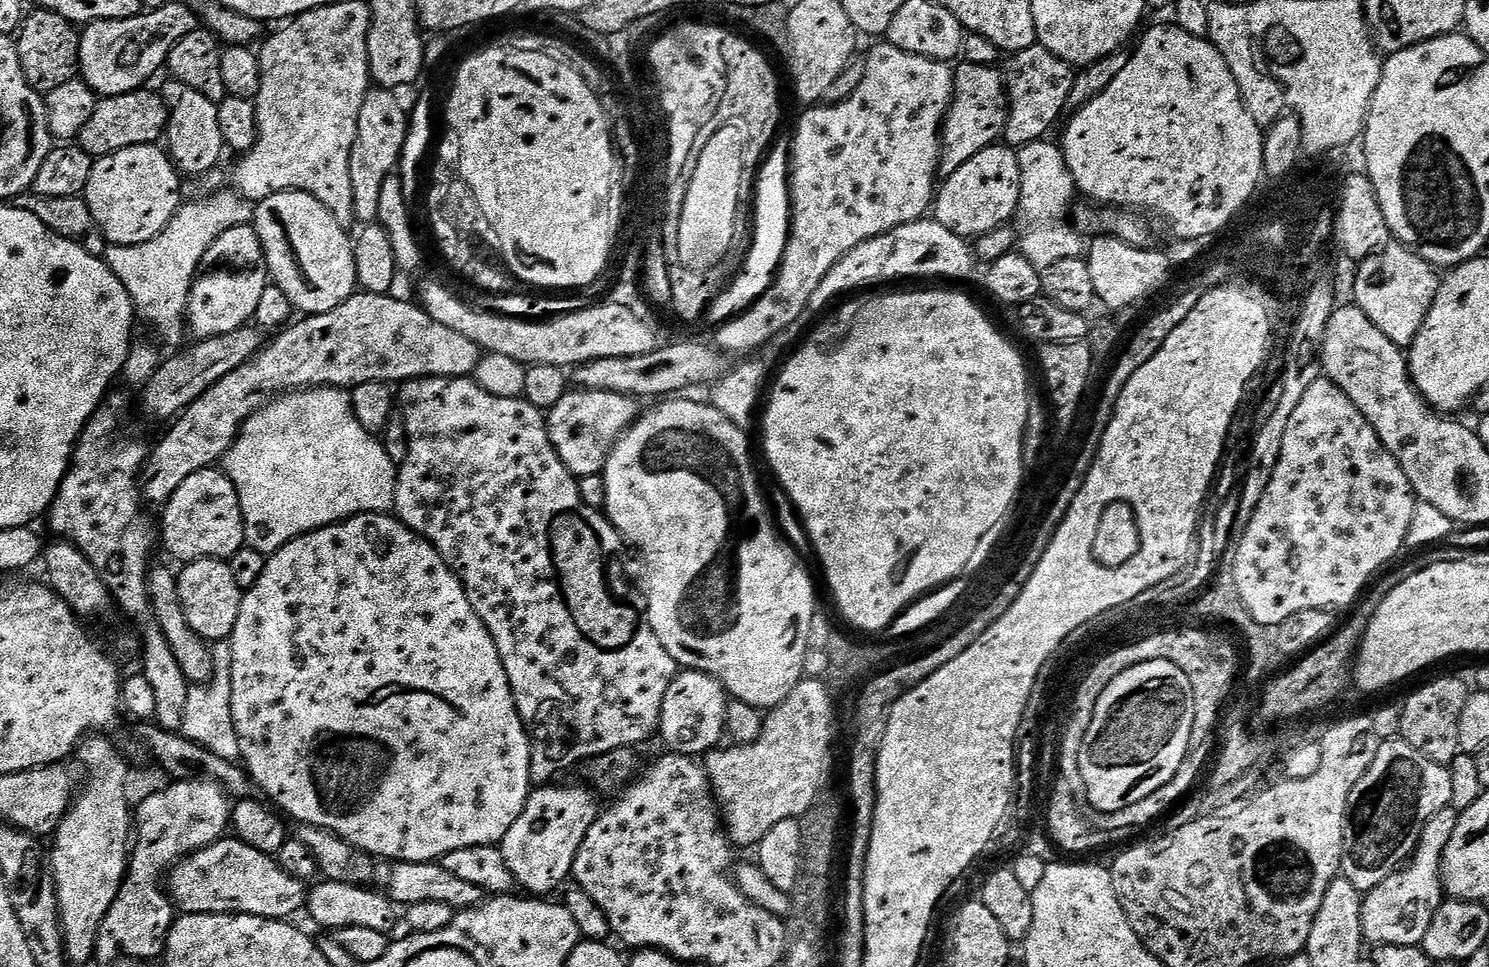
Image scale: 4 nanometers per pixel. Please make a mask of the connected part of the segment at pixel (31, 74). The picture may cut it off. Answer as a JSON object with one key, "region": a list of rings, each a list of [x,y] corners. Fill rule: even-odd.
{"region":[[[33,7],[25,15],[14,39],[22,74],[26,74],[26,82],[30,82],[35,92],[47,94],[50,90],[62,86],[62,82],[73,80],[80,67],[80,38],[77,25],[62,18],[62,14]]]}

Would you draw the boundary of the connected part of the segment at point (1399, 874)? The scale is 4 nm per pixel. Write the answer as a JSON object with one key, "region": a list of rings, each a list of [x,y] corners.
{"region":[[[1452,806],[1443,808],[1438,814],[1434,814],[1434,818],[1426,822],[1422,830],[1422,838],[1407,864],[1363,897],[1362,930],[1364,939],[1369,945],[1423,945],[1426,930],[1430,930],[1430,922],[1434,922],[1434,914],[1446,899],[1442,865],[1444,851],[1454,834],[1457,819],[1457,809]]]}

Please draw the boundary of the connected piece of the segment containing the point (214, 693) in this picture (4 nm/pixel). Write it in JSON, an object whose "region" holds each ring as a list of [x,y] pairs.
{"region":[[[220,642],[212,648],[214,674],[206,684],[193,684],[186,694],[186,718],[182,720],[180,732],[190,742],[218,754],[218,758],[233,762],[240,760],[238,730],[234,730],[232,713],[232,646]]]}

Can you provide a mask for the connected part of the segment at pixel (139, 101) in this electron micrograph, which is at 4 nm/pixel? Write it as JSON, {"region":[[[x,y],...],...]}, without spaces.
{"region":[[[139,90],[101,99],[94,114],[90,114],[90,122],[82,126],[79,148],[89,152],[93,158],[99,158],[130,146],[156,144],[159,136],[161,139],[165,135],[168,126],[168,106],[159,91],[148,91]]]}

